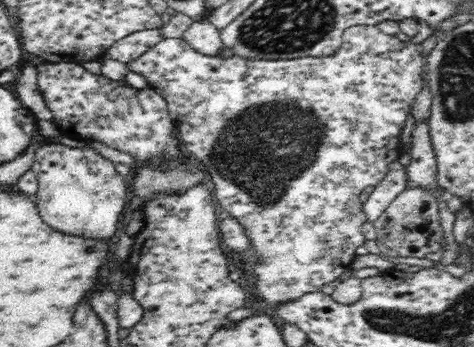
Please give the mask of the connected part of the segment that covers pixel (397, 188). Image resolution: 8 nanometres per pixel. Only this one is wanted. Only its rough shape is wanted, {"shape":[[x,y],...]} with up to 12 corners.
{"shape":[[390,165],[374,187],[363,212],[376,222],[409,187],[403,166]]}

